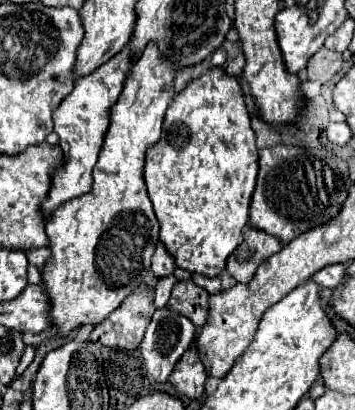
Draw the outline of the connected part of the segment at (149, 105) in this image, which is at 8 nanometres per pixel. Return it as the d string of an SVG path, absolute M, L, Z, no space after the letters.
M146 47L140 59L130 67L124 89L110 111L110 127L104 137L104 145L94 167L94 187L90 195L70 199L52 215L46 223L46 235L50 239L52 257L40 269L44 291L50 301L50 319L60 337L72 333L82 325L98 325L102 323L120 303L134 293L150 273L150 257L154 255L154 247L158 241L158 221L152 211L150 197L144 185L144 155L148 147L152 147L162 133L164 113L174 97L172 79L176 71L170 63L162 61L158 55L158 47Z

